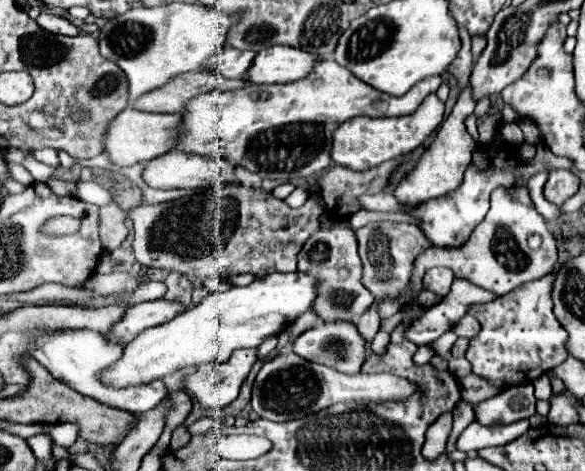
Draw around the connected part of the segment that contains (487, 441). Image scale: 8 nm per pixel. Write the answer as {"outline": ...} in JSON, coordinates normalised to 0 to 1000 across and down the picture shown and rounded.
{"outline":[[[810,892],[786,921],[779,947],[783,947],[783,955],[793,955],[793,960],[807,960],[807,955],[817,960],[834,947],[862,947],[862,943],[882,934],[885,926],[892,926],[903,909],[906,909],[903,892],[889,892],[882,900],[862,900],[862,904],[858,900],[855,904],[827,904]]]}

